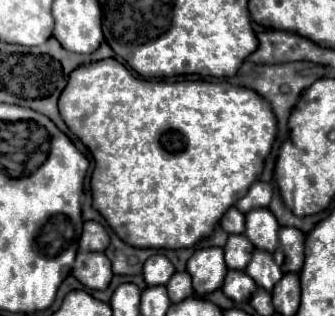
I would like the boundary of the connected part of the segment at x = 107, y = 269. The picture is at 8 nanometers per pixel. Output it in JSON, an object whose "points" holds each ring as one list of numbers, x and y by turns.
{"points":[[79,251,73,267,73,277,87,289,107,289,113,271,105,253]]}

